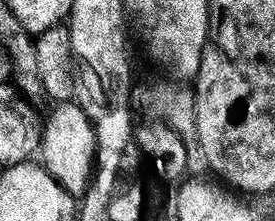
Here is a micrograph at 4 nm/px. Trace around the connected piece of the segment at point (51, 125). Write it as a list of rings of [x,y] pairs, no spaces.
[[[56,103],[51,108],[48,118],[45,116],[42,121],[38,157],[44,169],[50,171],[68,193],[80,199],[93,177],[96,163],[95,129],[82,107],[75,103]]]

